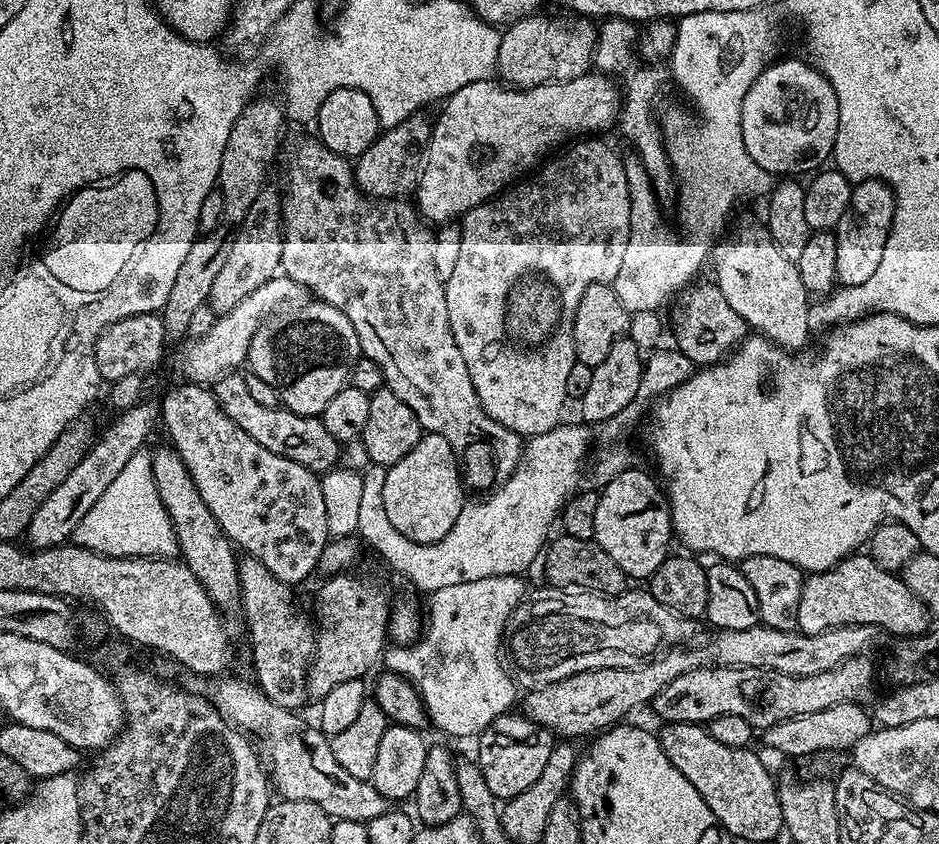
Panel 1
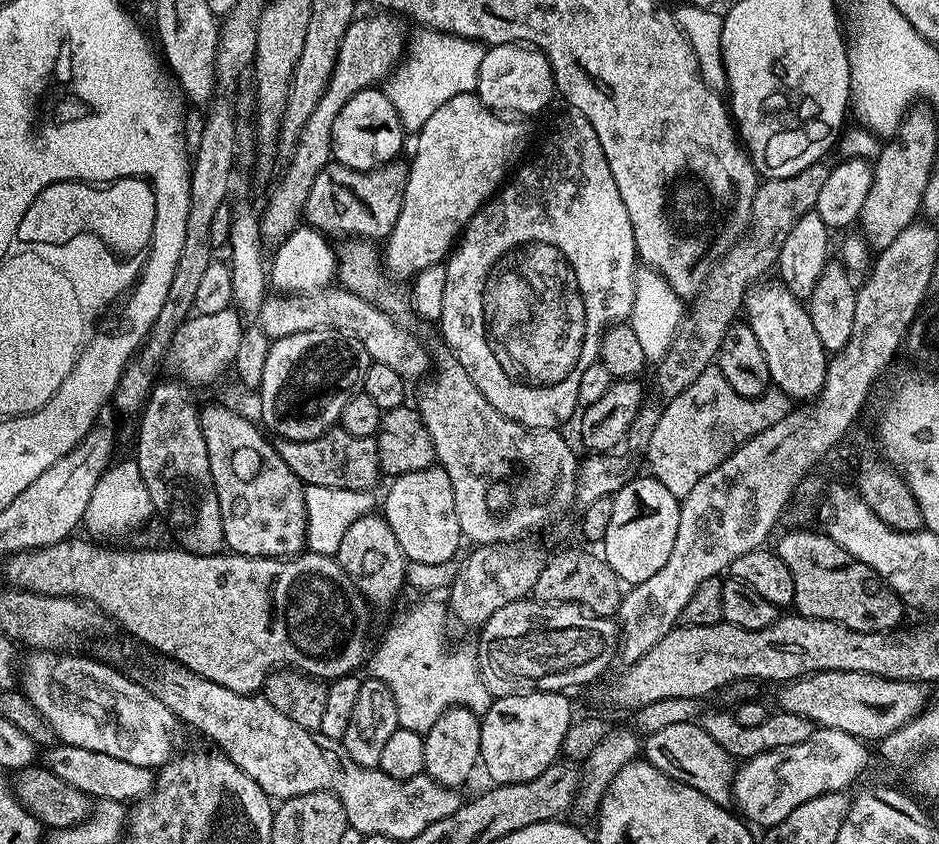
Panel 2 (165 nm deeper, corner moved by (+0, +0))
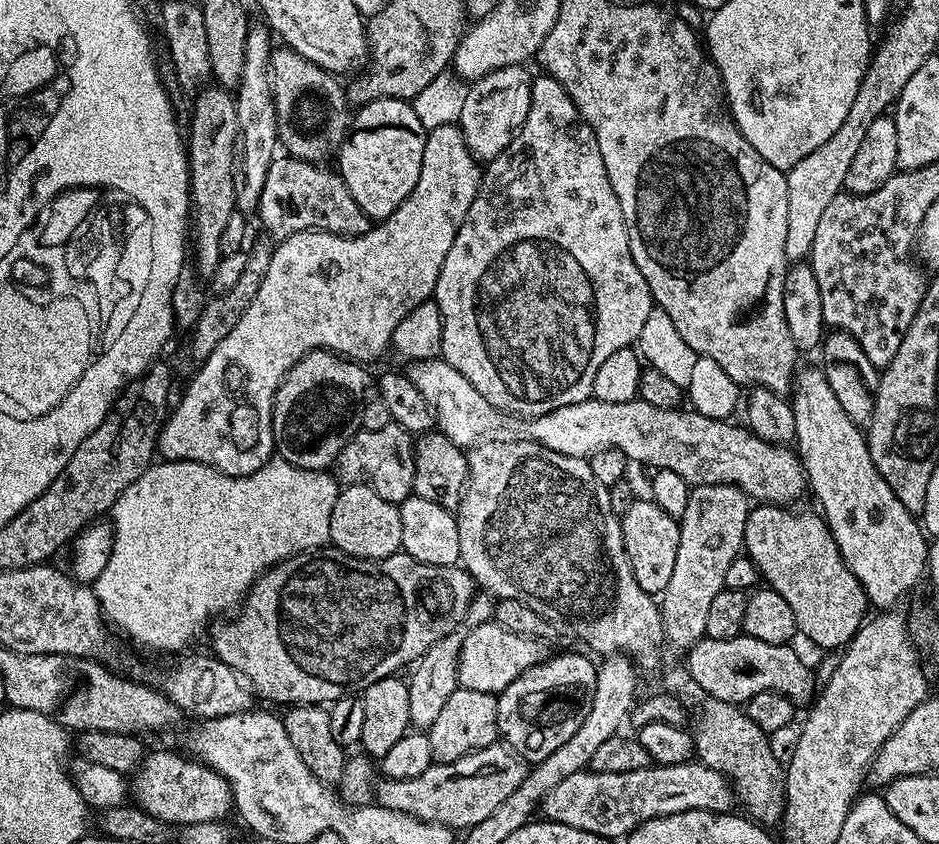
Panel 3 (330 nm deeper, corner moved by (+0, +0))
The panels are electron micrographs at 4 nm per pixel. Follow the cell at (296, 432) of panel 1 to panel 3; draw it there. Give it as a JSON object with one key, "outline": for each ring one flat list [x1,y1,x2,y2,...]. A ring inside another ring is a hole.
{"outline":[[396,424,382,426,382,430,373,432,359,431,351,436,346,446,337,453,334,459,335,475,345,485,367,484,372,487,374,494,386,498,386,502,399,506,402,501,413,495,414,460,409,433]]}

